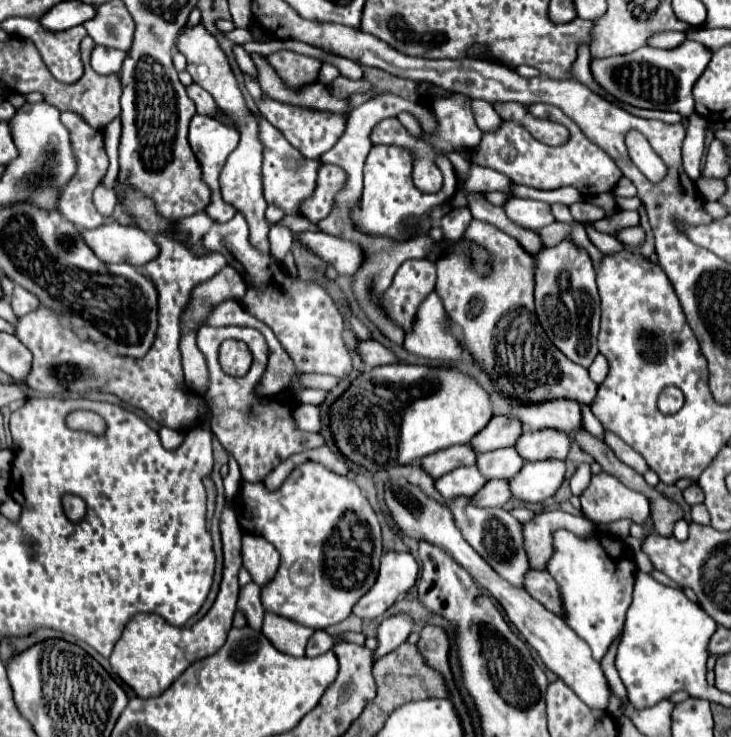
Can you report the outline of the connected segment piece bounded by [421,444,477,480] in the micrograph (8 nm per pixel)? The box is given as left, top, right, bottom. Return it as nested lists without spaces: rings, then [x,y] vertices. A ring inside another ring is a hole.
[[[461,444],[461,446],[451,446],[451,448],[445,448],[445,450],[439,450],[431,456],[425,456],[421,460],[421,464],[437,480],[443,474],[447,474],[447,472],[451,472],[459,466],[475,464],[475,460],[477,460],[477,452],[469,444]]]

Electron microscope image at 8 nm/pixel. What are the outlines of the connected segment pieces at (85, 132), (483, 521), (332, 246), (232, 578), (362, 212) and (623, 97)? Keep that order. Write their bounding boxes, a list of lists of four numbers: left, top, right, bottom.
[[57,112,109,228],[449,496,527,588],[299,232,365,274],[109,504,243,698],[353,145,457,240],[591,40,711,118]]

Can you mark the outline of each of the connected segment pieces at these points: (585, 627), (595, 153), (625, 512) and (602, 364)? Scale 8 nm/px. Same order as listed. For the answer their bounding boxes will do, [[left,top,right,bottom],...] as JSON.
[[547,530,637,662],[471,104,623,200],[581,472,649,526],[589,354,607,384]]

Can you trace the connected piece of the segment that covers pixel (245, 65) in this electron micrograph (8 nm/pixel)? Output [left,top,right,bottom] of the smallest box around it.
[233,46,259,80]

